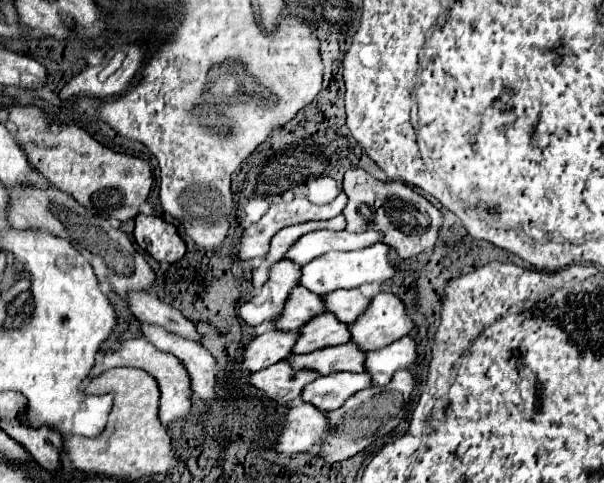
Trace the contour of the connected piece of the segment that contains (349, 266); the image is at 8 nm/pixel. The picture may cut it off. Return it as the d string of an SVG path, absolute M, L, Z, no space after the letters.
M378 242L376 246L368 246L368 250L356 250L356 252L348 252L348 254L340 254L340 252L324 254L302 268L300 284L320 296L326 296L338 288L358 288L364 282L382 284L382 282L394 278L394 274L396 274L396 266L388 258L390 252L392 252L390 246L384 246L382 242Z

